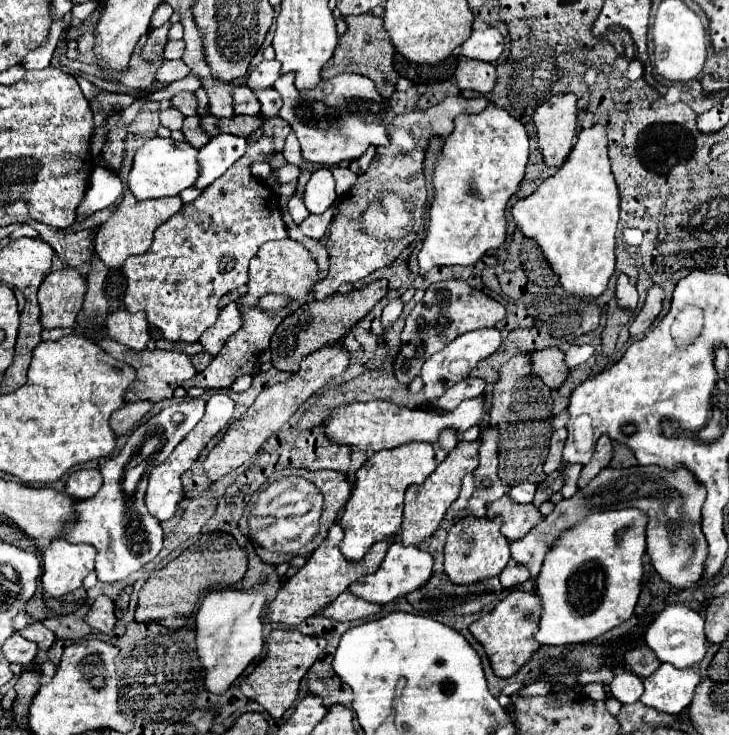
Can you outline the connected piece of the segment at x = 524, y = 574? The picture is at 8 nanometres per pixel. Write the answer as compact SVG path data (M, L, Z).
M508 561L508 565L504 567L504 571L500 573L500 583L502 583L502 587L504 589L510 589L510 587L516 587L516 585L520 585L520 583L524 583L524 581L528 581L530 579L530 573L528 573L528 569L526 567L522 567L522 565L518 565L516 561Z

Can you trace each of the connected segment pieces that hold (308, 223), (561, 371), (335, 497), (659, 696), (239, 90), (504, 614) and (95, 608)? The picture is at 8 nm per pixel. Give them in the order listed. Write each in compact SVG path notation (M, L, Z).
M330 207L328 211L324 211L320 215L308 215L302 221L302 225L300 225L302 233L308 235L308 237L312 237L312 239L322 239L326 235L326 231L328 231L332 215L334 215L334 207Z
M546 347L530 353L532 373L540 377L550 389L564 383L568 375L568 367L564 363L564 353L558 347Z
M296 469L292 473L302 475L308 481L312 481L324 495L324 511L322 511L322 519L320 519L320 531L328 529L336 521L338 511L346 505L346 501L350 497L352 487L350 487L346 475L340 471L328 471L328 469L326 471L324 469L320 469L320 471Z
M662 663L650 677L642 679L644 693L640 701L656 711L676 715L690 705L700 679L694 669L676 669L670 663Z
M234 85L232 87L232 99L234 99L234 113L244 113L244 115L258 115L260 105L254 93L246 85Z
M512 591L506 599L502 599L490 613L480 617L470 625L470 633L484 645L492 669L498 677L512 677L514 673L520 671L522 665L526 665L534 653L540 649L540 643L534 639L538 625L540 625L540 597L534 591Z
M106 595L96 597L96 601L92 603L88 615L84 617L84 621L92 627L98 629L100 633L112 633L114 625L116 625L116 617L114 617L114 601Z

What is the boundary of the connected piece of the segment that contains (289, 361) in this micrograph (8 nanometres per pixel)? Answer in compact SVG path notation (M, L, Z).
M378 279L362 289L354 289L346 295L334 293L334 297L328 297L324 301L310 301L302 307L298 307L292 315L288 315L276 329L270 341L270 353L272 353L272 367L286 371L286 373L296 373L300 361L308 355L314 353L316 349L322 349L324 345L338 343L362 317L370 313L370 309L386 295L388 281Z

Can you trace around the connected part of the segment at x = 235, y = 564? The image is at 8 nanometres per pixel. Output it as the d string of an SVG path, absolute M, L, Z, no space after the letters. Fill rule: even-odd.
M208 533L202 535L200 541L180 553L174 561L170 561L164 569L154 571L150 579L144 583L140 591L140 603L136 609L138 623L160 623L168 629L180 629L192 619L192 611L196 609L200 595L206 587L216 585L236 585L246 573L248 561L242 547L238 547L236 539L228 533Z

